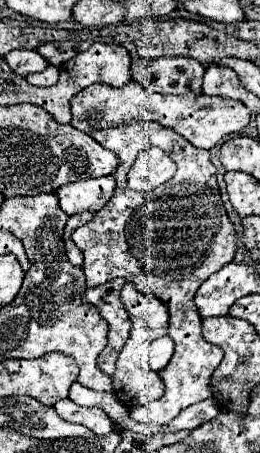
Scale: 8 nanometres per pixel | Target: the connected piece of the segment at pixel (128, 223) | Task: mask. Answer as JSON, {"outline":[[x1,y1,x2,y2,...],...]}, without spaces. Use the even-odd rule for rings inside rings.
{"outline":[[133,122,127,126,95,130,91,132,91,138,119,156,115,172,117,188,113,198,93,216,93,220,73,232,73,242,85,256,83,272,89,288,115,278,125,278,135,284,137,290,165,302,169,310,169,336,175,342,173,358,161,372,165,394,147,406,133,408,129,416,137,422,167,424,183,408,211,396,209,380,223,358,223,350,203,340,201,318,197,316,193,296,213,272,233,260,237,252,235,226,219,196,215,166,209,160,209,152,193,148,177,132,155,122],[149,146,165,150,177,164,177,174,153,192,141,194,127,186,127,172,135,162,135,156]]}

